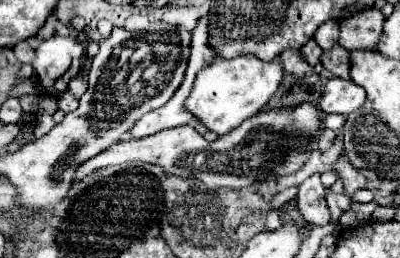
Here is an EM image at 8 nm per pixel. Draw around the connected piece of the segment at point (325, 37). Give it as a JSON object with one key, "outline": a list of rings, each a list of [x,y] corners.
{"outline":[[[326,21],[324,25],[318,27],[314,39],[318,41],[318,45],[322,45],[324,51],[332,49],[336,43],[338,43],[338,37],[340,37],[340,25],[338,21]]]}

